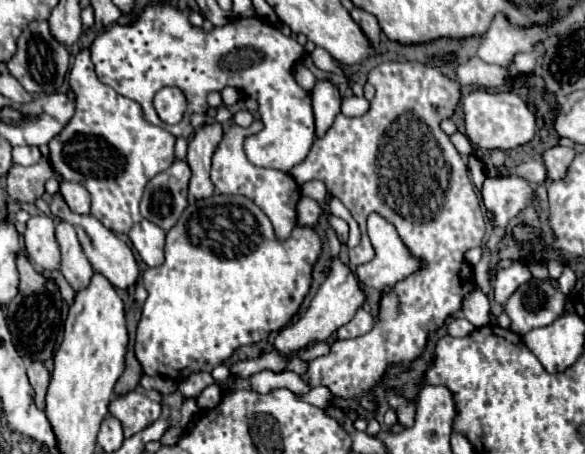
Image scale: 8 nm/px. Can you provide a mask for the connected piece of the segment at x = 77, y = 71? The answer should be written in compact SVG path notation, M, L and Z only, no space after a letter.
M88 48L76 56L68 82L76 94L76 112L66 128L48 142L50 164L64 180L74 180L90 192L94 218L108 230L126 234L142 220L138 204L144 186L174 162L176 138L164 128L146 122L138 102L120 96L98 80Z

